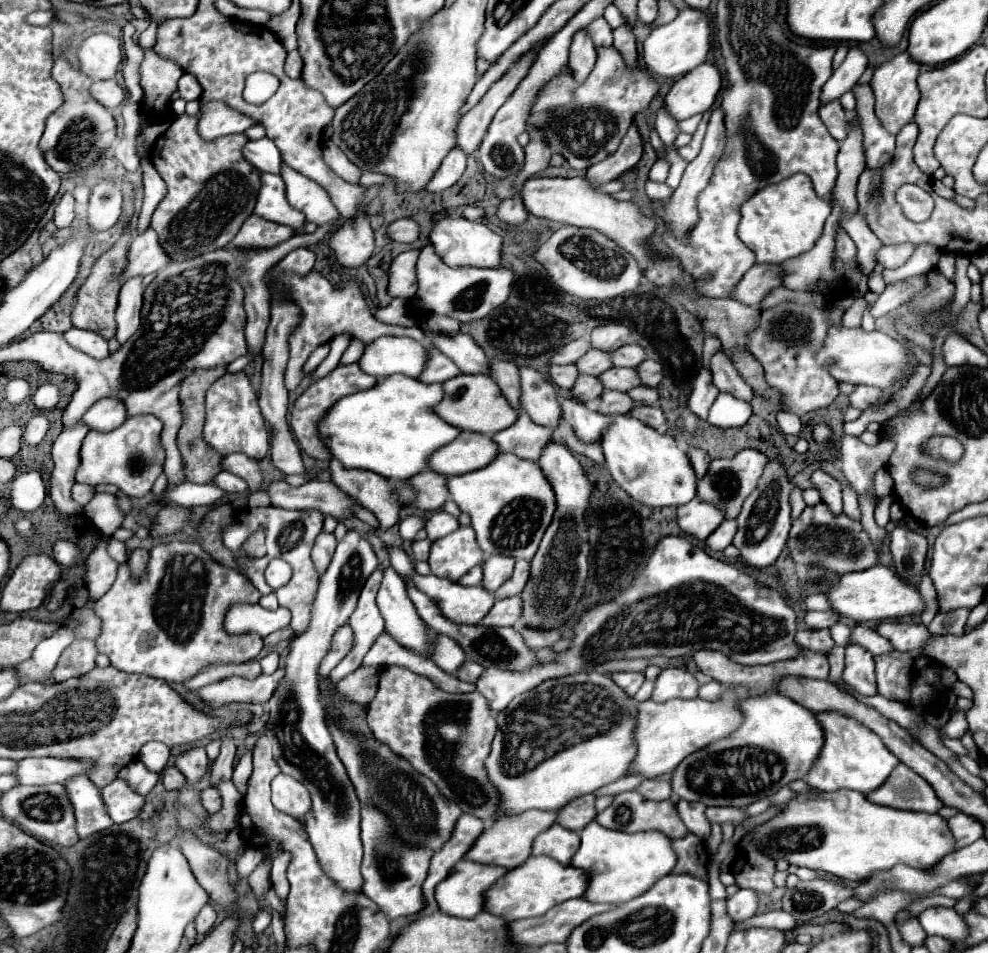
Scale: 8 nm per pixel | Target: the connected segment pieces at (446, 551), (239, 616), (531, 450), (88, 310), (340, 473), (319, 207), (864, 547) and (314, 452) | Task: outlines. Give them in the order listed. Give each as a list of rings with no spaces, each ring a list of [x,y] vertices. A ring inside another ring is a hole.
[[[458,527],[454,533],[432,543],[428,565],[436,577],[458,581],[484,559],[472,527]]]
[[[234,603],[226,611],[224,629],[230,635],[258,633],[262,639],[270,633],[286,627],[290,623],[290,611],[278,607],[276,611],[266,611],[258,603]]]
[[[520,413],[514,425],[494,435],[494,443],[502,453],[514,453],[516,457],[536,461],[542,453],[542,447],[552,439],[548,427],[536,425],[526,413]]]
[[[126,231],[112,249],[108,249],[92,267],[90,277],[86,279],[86,283],[82,285],[82,289],[78,291],[78,301],[76,307],[72,311],[72,323],[78,329],[88,329],[94,331],[98,335],[102,335],[104,339],[112,339],[116,333],[116,323],[114,323],[114,309],[116,309],[116,299],[118,299],[118,291],[120,291],[120,275],[126,267],[126,245],[130,241],[130,233]]]
[[[336,459],[330,461],[330,477],[338,489],[376,515],[378,529],[390,529],[398,523],[400,501],[394,489],[390,489],[390,481],[386,477],[362,469],[348,471]]]
[[[282,165],[282,173],[280,177],[286,183],[286,197],[288,203],[302,211],[306,215],[307,222],[313,222],[317,226],[336,225],[342,221],[342,215],[338,209],[334,209],[334,203],[330,201],[330,195],[314,181],[310,181],[308,177],[300,175],[298,171],[294,171],[288,165]]]
[[[818,503],[814,507],[806,507],[804,513],[792,521],[790,537],[786,543],[790,557],[796,565],[818,567],[826,573],[836,571],[866,571],[880,563],[880,555],[870,541],[868,533],[862,529],[860,521],[846,517],[846,513],[830,513],[826,503]]]
[[[352,363],[352,365],[338,365],[332,373],[328,373],[324,379],[312,383],[294,403],[292,407],[292,413],[290,413],[290,427],[292,427],[292,433],[296,437],[296,441],[300,443],[300,447],[310,455],[310,457],[330,457],[328,449],[320,443],[318,439],[318,433],[316,433],[316,423],[318,419],[330,409],[330,405],[334,405],[340,397],[344,395],[350,395],[350,393],[356,393],[356,391],[362,391],[362,389],[370,389],[376,385],[376,377],[370,377],[366,373],[362,373],[358,369],[358,363]]]

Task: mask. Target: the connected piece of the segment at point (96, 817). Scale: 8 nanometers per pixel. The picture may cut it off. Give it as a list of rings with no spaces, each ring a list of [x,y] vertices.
[[[76,777],[68,781],[66,789],[74,805],[76,831],[80,839],[114,825],[114,821],[110,821],[110,815],[106,813],[106,803],[102,801],[100,789],[88,777]]]

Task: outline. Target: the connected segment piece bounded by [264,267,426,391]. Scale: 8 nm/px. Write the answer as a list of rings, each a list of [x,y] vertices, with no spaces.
[[[274,267],[268,269],[266,275],[264,275],[264,283],[266,283],[268,291],[272,295],[276,291],[280,295],[280,301],[300,307],[300,313],[302,313],[300,323],[296,325],[296,329],[288,337],[290,359],[288,359],[286,373],[284,373],[284,385],[286,385],[288,391],[294,391],[300,385],[300,381],[302,381],[302,365],[306,363],[306,359],[310,357],[310,353],[318,345],[328,343],[338,333],[348,331],[350,335],[360,337],[360,341],[364,341],[364,343],[370,343],[370,341],[374,341],[376,337],[382,337],[382,335],[410,337],[410,339],[420,341],[420,343],[426,341],[426,335],[424,335],[424,331],[418,325],[414,325],[414,327],[402,327],[402,325],[390,325],[390,323],[378,321],[372,315],[372,311],[370,311],[370,307],[368,307],[368,303],[366,303],[366,299],[362,295],[362,291],[360,291],[360,287],[354,281],[346,281],[342,285],[332,285],[316,269],[312,269],[304,277],[300,277],[296,273],[290,273],[290,271],[280,271],[280,273],[276,273],[276,277],[272,277],[272,271],[274,271]]]

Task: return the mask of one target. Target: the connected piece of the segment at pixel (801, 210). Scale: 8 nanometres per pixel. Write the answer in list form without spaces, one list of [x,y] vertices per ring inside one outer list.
[[[796,173],[754,193],[742,205],[740,213],[742,219],[738,223],[738,237],[750,251],[754,251],[756,263],[780,265],[782,261],[802,255],[814,247],[818,237],[822,237],[822,229],[832,213],[832,207],[826,203],[826,199],[814,193],[810,177]]]

